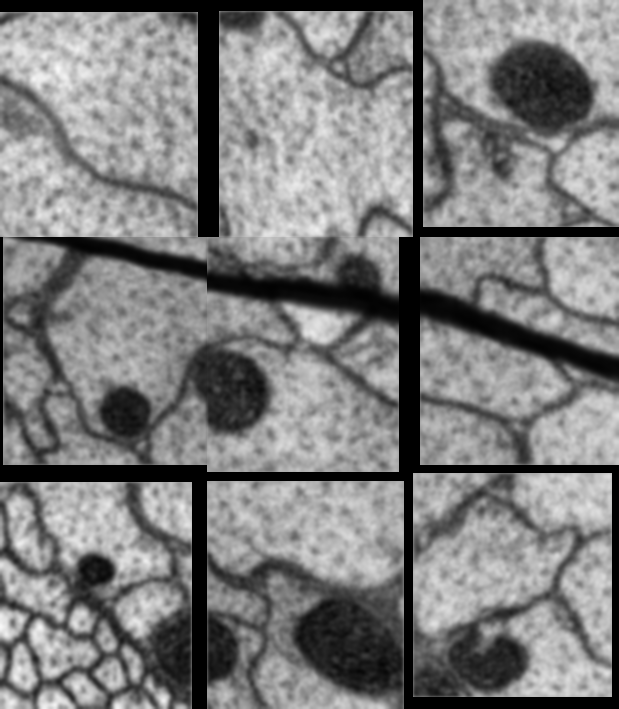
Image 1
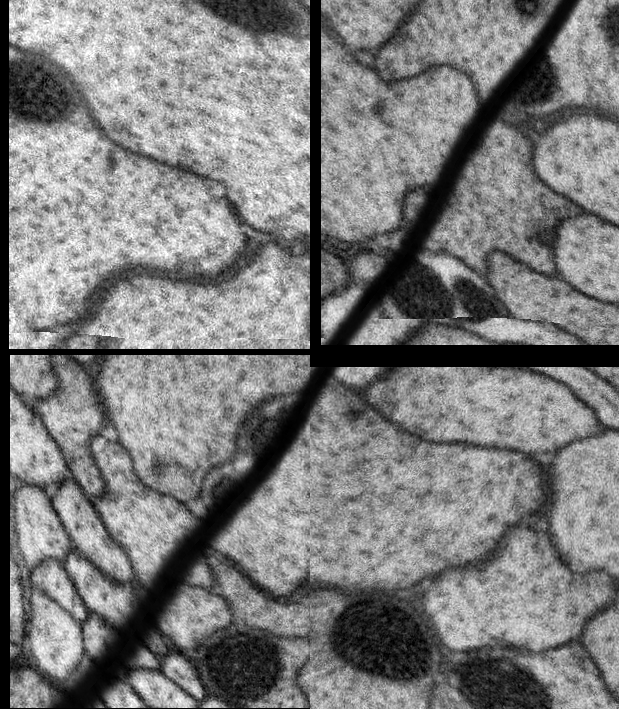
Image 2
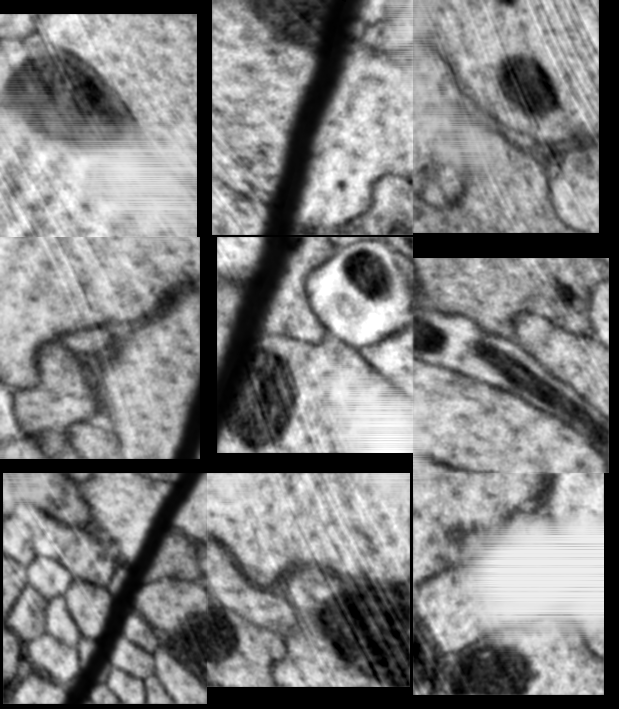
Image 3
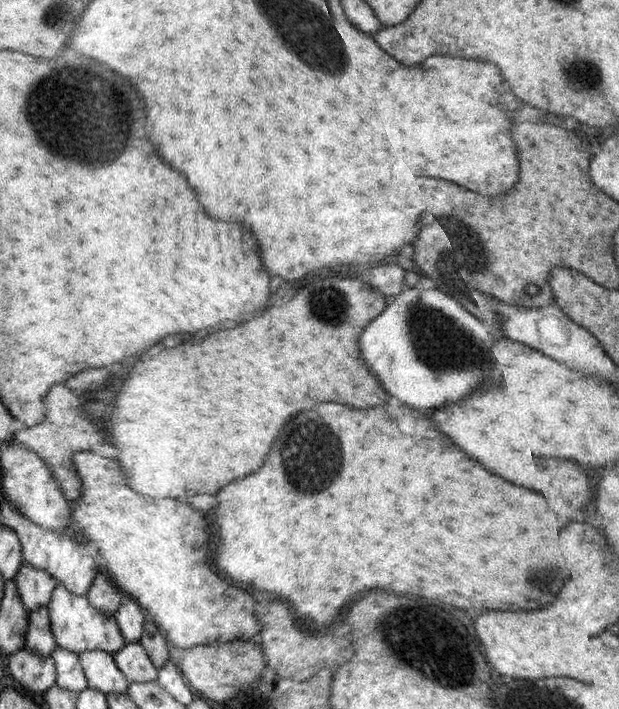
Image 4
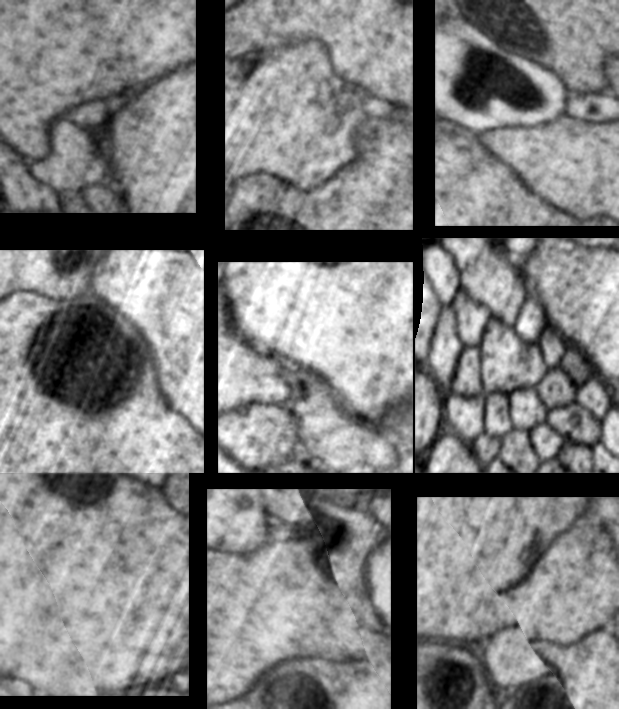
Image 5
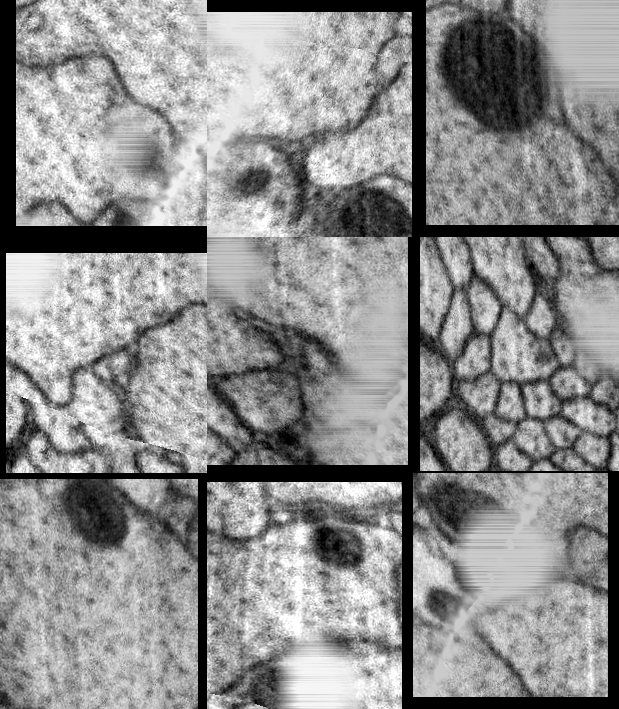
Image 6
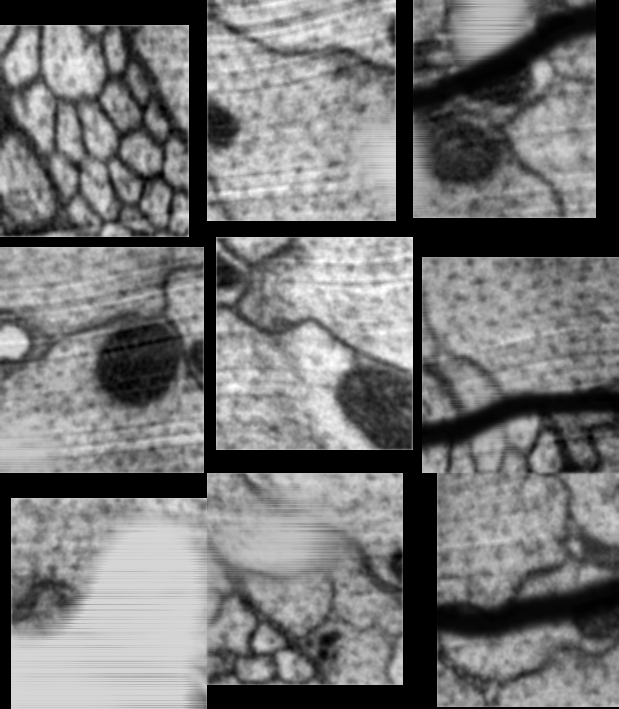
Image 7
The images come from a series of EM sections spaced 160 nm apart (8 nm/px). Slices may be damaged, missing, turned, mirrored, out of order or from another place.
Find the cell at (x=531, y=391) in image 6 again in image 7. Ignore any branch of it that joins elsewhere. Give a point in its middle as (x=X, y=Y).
(x=101, y=137)

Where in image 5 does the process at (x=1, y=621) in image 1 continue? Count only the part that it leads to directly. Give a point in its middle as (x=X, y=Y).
(x=472, y=318)

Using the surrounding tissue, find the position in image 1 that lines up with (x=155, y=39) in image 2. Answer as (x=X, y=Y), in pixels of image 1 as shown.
(x=163, y=61)

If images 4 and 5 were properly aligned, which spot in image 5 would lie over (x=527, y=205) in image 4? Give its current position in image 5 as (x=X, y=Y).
(x=338, y=191)

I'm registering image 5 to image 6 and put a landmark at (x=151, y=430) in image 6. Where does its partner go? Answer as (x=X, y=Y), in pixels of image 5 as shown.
(x=155, y=179)

